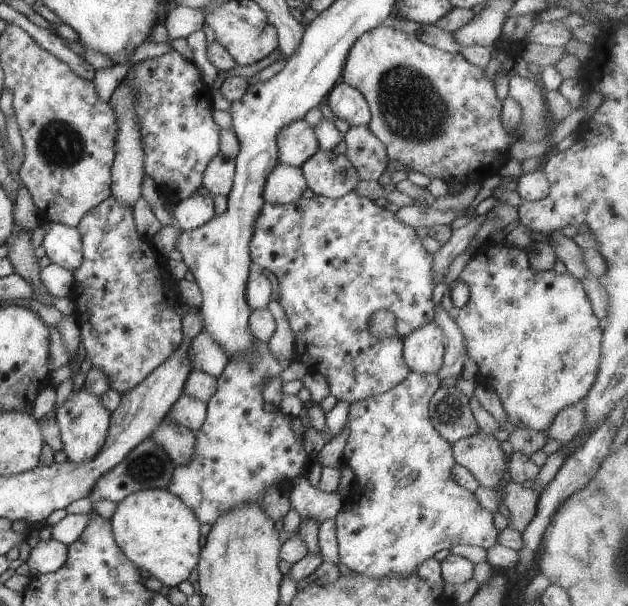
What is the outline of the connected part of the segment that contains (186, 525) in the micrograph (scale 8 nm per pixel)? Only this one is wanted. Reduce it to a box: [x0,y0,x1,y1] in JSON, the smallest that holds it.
[109,489,200,589]

